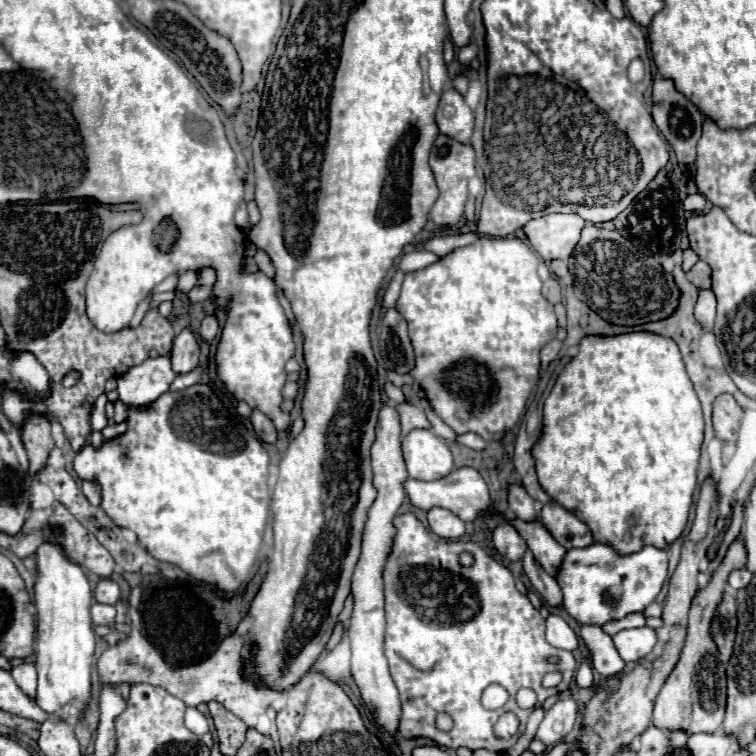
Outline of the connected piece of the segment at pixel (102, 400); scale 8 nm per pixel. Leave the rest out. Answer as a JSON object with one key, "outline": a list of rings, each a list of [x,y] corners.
{"outline":[[[102,394],[98,400],[96,400],[96,404],[94,404],[94,408],[92,408],[92,430],[102,430],[106,424],[108,424],[108,418],[106,418],[106,412],[104,412],[104,408],[106,408],[106,394]]]}

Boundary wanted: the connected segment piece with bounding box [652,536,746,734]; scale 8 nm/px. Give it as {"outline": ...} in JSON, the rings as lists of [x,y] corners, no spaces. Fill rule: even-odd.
{"outline":[[[738,536],[728,548],[720,566],[716,568],[712,580],[704,588],[700,588],[692,600],[692,606],[688,612],[690,622],[688,622],[688,636],[686,636],[684,650],[680,654],[680,660],[674,672],[670,674],[670,678],[666,680],[666,684],[662,686],[656,698],[654,716],[652,716],[652,724],[656,728],[668,730],[668,732],[682,730],[686,734],[696,734],[696,732],[716,734],[720,730],[724,720],[724,710],[726,710],[726,672],[724,672],[724,666],[716,660],[716,644],[708,628],[712,626],[716,608],[722,602],[722,592],[730,572],[744,566],[746,566],[746,548],[742,538]]]}

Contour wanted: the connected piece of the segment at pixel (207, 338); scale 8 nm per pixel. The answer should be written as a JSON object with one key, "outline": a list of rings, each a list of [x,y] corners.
{"outline":[[[208,316],[202,320],[202,326],[200,326],[200,340],[202,342],[212,342],[214,336],[218,332],[218,322],[214,316]]]}

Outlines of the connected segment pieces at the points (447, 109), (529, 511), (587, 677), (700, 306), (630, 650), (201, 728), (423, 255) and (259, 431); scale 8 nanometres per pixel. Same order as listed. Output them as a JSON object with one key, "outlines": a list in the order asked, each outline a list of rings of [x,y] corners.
{"outlines":[[[[444,90],[438,112],[436,112],[436,124],[442,134],[468,144],[472,130],[474,130],[474,114],[472,108],[464,102],[464,98],[454,90]]],[[[510,486],[508,502],[510,502],[510,510],[516,514],[516,518],[520,518],[524,522],[532,522],[538,518],[534,500],[528,496],[528,492],[522,486]]],[[[586,660],[580,664],[574,682],[576,682],[576,686],[580,686],[580,688],[590,688],[590,686],[592,686],[592,682],[594,682],[594,678],[592,678],[592,668],[590,668],[590,664],[588,664]]],[[[698,288],[698,302],[696,302],[694,316],[696,316],[696,320],[704,326],[704,330],[712,332],[714,316],[716,316],[716,296],[714,296],[712,290]]],[[[648,626],[630,628],[624,632],[618,632],[614,636],[614,644],[616,644],[624,662],[634,662],[634,660],[646,656],[654,648],[656,630],[648,628]]],[[[188,708],[186,710],[186,728],[200,738],[200,736],[204,736],[208,732],[208,722],[202,716],[202,712],[198,712],[196,708]]],[[[414,250],[414,252],[408,252],[402,256],[400,260],[400,270],[402,272],[416,272],[416,270],[422,270],[430,264],[434,264],[436,260],[440,260],[434,252],[428,252],[428,250]]],[[[254,410],[250,420],[252,420],[256,436],[262,442],[266,442],[266,444],[274,444],[276,442],[276,428],[274,428],[274,424],[272,424],[272,420],[268,416],[264,416],[260,410]]]]}

